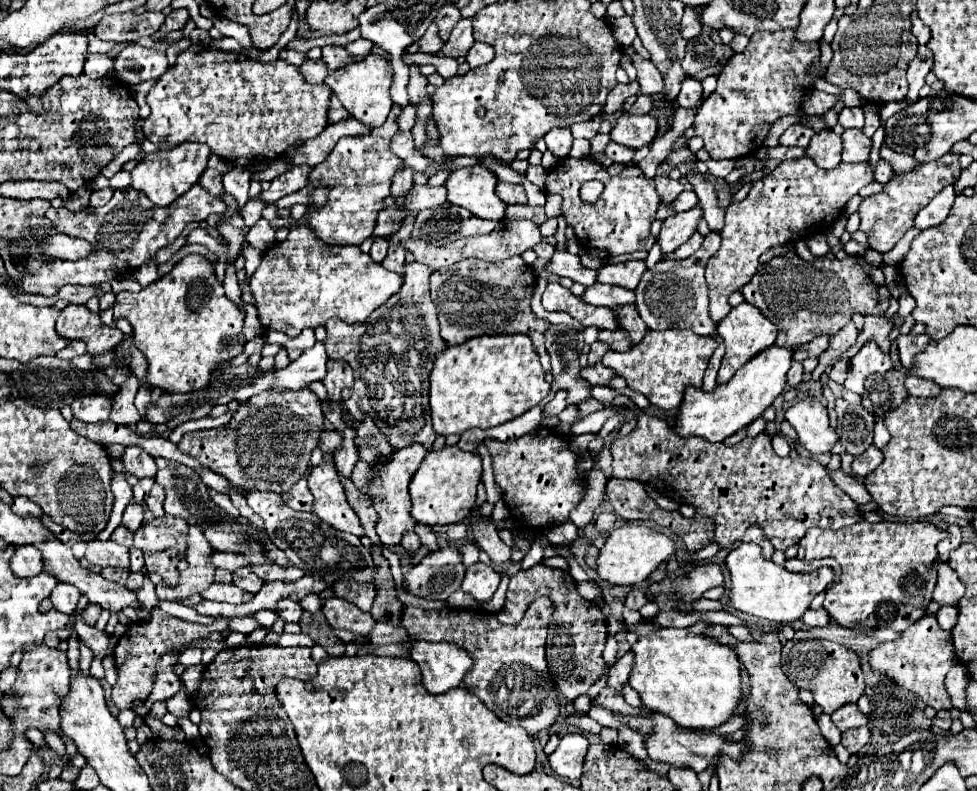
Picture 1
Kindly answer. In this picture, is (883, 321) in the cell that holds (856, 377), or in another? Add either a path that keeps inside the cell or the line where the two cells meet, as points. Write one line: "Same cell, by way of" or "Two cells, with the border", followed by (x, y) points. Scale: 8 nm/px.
Two cells, with the border (850, 361), (861, 350), (863, 344), (872, 339), (884, 353), (889, 353)

